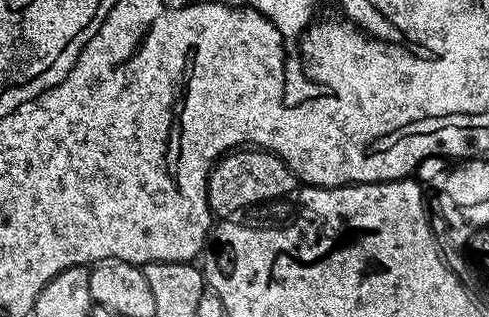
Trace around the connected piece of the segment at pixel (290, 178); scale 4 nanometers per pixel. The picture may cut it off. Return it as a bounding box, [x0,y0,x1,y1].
[207,149,297,217]

